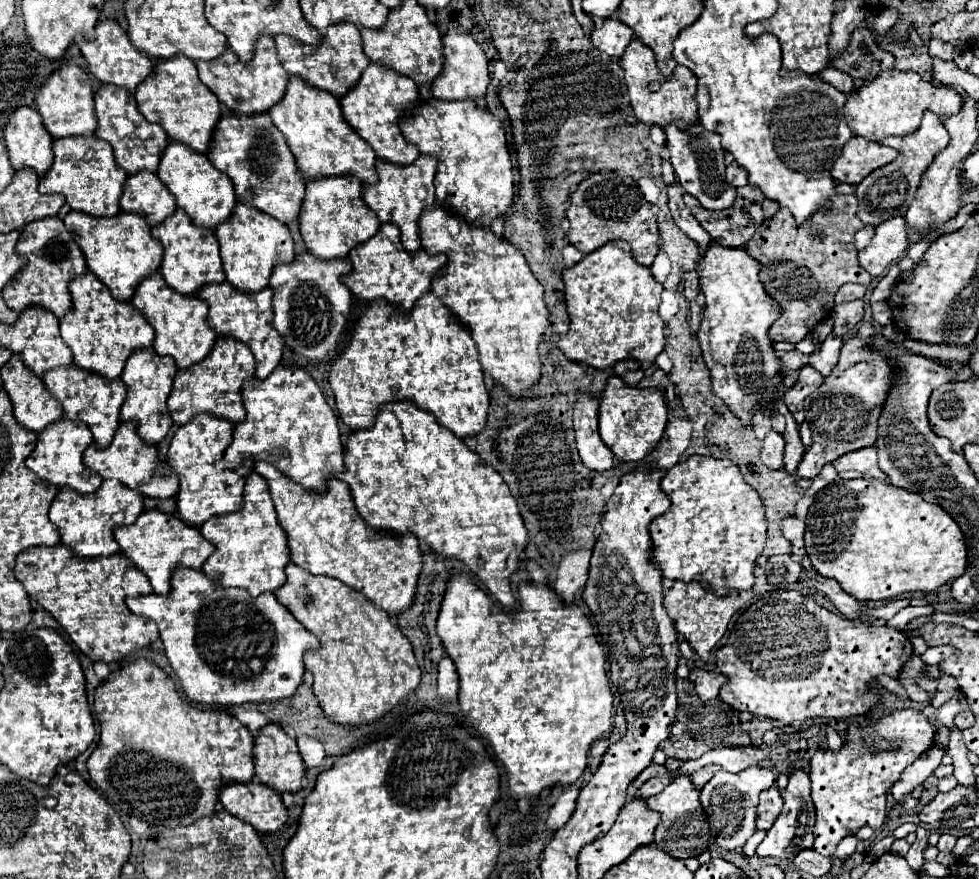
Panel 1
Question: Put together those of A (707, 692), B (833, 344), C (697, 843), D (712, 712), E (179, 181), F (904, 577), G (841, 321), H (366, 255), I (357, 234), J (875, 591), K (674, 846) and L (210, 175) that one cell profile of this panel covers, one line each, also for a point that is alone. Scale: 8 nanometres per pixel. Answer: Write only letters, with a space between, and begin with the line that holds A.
A
B
C K
D
E L
F J
G
H
I

